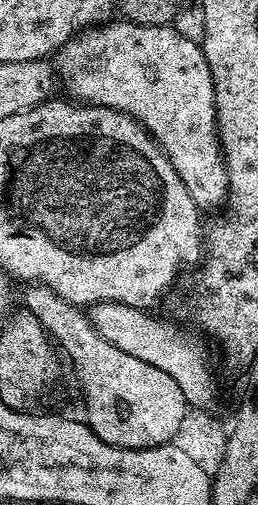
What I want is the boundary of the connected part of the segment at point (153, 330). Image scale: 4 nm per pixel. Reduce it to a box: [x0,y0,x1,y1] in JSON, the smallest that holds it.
[89,302,215,409]

